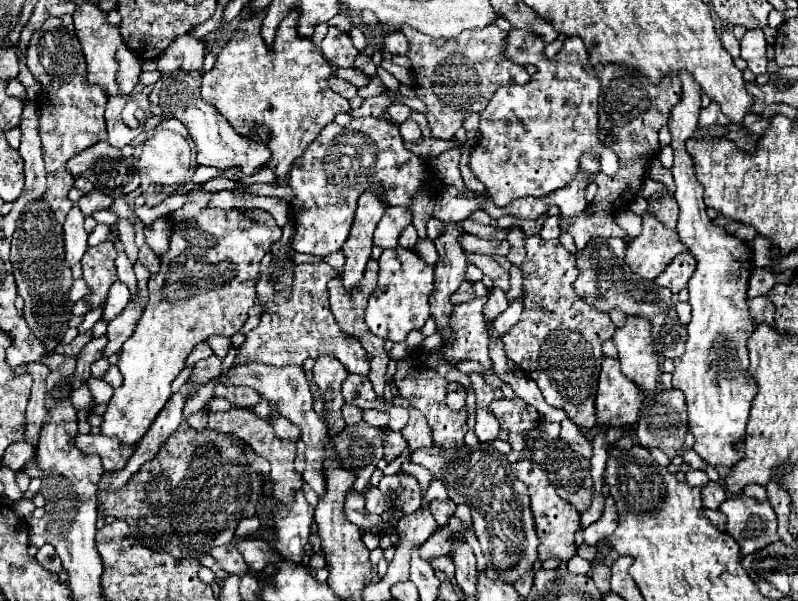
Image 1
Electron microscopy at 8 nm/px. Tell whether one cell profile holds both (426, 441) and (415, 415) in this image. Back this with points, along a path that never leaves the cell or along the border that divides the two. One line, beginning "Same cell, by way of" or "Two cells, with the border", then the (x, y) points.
Same cell, by way of (421, 426)

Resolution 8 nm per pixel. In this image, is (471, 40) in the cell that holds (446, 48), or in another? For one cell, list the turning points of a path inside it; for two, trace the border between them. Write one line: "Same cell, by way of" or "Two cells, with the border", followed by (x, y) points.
Same cell, by way of (461, 49)

